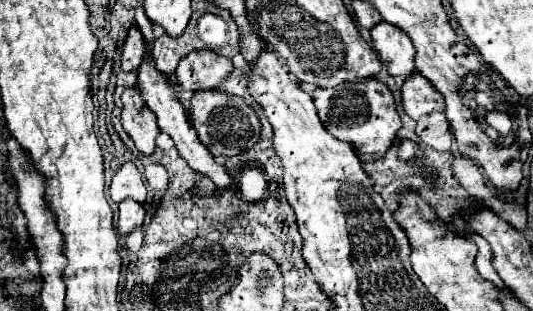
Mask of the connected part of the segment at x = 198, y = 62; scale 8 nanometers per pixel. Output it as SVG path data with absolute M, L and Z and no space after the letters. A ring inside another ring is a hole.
M198 50L180 60L176 78L184 90L216 90L232 74L232 70L234 66L230 58L212 50Z

